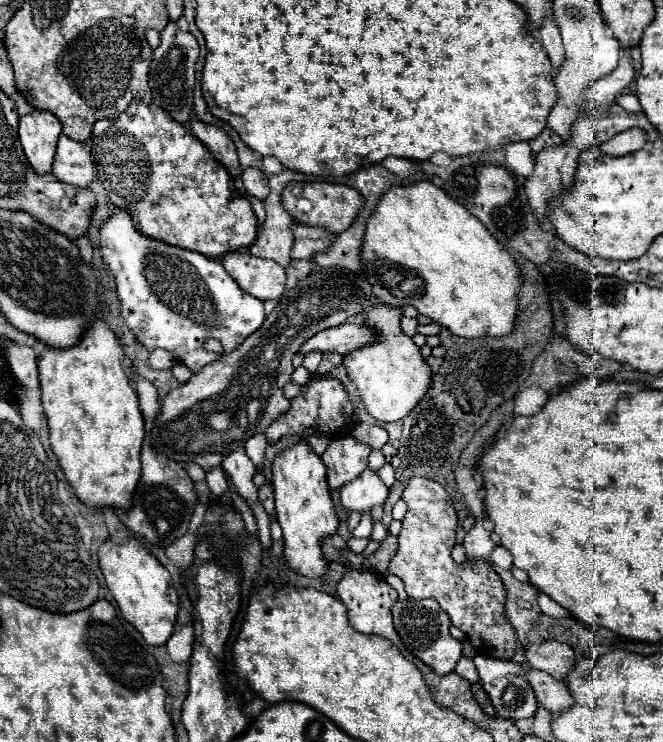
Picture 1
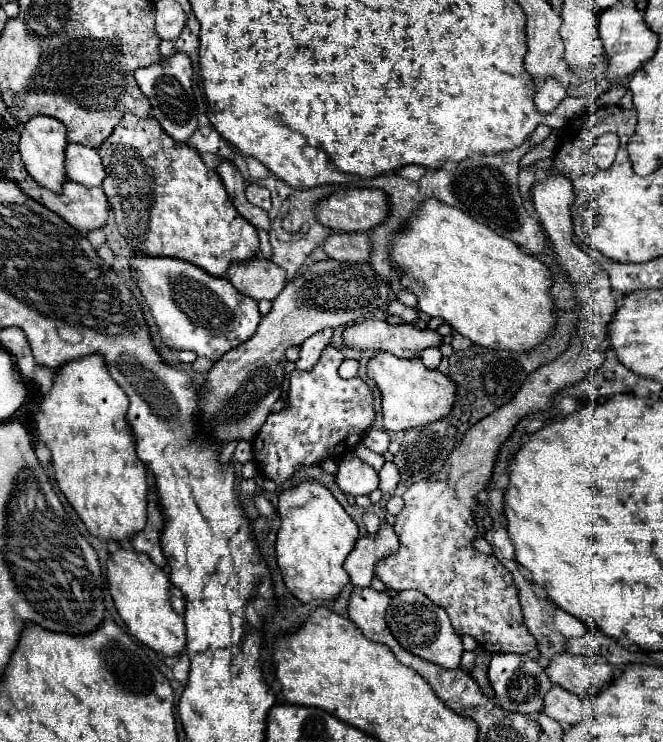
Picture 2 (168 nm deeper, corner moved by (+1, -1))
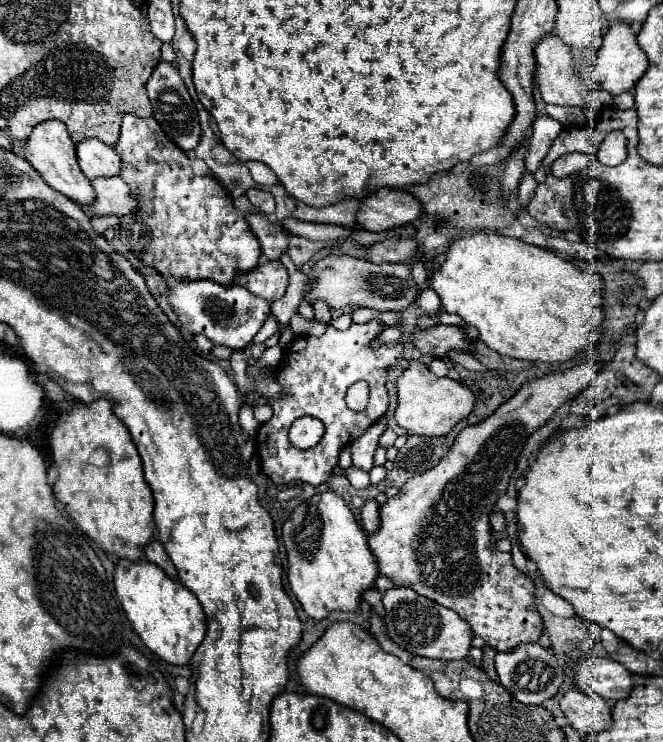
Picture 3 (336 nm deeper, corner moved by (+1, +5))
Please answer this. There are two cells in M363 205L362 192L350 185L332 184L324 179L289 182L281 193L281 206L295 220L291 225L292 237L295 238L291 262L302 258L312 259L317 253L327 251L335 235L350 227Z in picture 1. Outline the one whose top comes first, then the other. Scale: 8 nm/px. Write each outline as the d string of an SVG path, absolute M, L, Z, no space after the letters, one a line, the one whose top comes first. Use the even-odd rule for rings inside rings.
M324 179L289 182L281 193L281 206L295 222L304 226L322 228L331 231L334 235L350 227L363 205L362 192L356 191L350 185L332 184Z
M298 222L292 223L291 233L292 237L295 238L295 241L292 243L291 262L302 260L302 258L314 258L317 253L327 251L327 247L335 239L335 235L331 231L323 230L319 227L304 226L304 224Z

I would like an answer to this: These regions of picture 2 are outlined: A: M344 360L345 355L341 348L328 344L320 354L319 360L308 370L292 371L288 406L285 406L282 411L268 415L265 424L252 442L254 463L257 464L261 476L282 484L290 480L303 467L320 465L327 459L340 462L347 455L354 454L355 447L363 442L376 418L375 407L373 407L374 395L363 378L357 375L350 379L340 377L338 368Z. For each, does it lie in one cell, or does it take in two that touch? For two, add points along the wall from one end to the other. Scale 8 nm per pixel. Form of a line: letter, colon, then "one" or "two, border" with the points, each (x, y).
A: one

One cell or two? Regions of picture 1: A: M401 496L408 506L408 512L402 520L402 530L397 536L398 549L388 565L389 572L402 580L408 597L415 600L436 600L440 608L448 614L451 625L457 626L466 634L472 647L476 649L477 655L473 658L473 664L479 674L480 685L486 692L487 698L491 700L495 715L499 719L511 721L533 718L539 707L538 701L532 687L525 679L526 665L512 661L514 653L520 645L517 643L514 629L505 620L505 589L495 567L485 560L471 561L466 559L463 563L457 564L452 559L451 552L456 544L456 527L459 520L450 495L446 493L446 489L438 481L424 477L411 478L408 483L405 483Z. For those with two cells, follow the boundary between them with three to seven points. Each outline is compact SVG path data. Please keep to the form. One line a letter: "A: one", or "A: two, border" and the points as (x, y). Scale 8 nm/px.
A: two, border (477, 655), (498, 657), (511, 661)

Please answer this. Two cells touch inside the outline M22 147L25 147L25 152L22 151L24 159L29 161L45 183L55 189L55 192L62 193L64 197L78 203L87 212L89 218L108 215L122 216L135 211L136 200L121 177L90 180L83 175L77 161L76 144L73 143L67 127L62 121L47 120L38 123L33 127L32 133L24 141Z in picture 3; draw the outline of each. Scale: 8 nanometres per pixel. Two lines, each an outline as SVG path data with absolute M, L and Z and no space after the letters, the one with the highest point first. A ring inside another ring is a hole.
M47 120L38 123L33 127L32 133L24 141L22 147L25 147L25 152L22 151L24 159L29 161L35 172L39 173L45 183L55 189L55 192L62 193L64 197L78 203L81 208L87 207L95 200L95 191L90 179L87 179L79 168L76 144L73 143L62 121Z
M121 177L95 178L90 183L95 191L95 200L84 207L89 218L122 216L135 211L136 200Z

